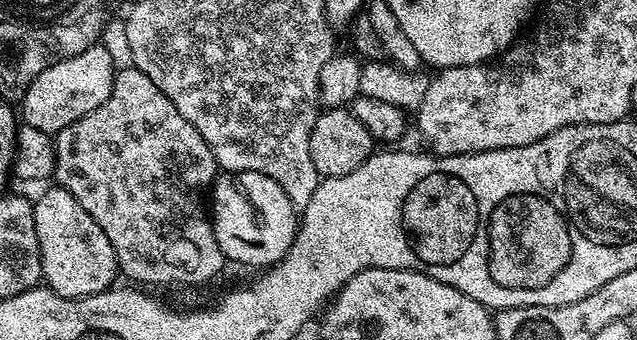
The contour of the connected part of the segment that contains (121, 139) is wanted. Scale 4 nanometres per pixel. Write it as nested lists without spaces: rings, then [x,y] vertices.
[[[134,66],[116,70],[109,101],[105,101],[105,105],[93,109],[93,113],[85,113],[85,117],[81,117],[81,121],[73,121],[73,125],[65,125],[65,129],[56,131],[53,138],[55,141],[54,182],[58,186],[64,187],[69,193],[73,193],[73,197],[77,197],[81,209],[85,209],[85,213],[89,213],[89,217],[93,217],[93,221],[97,221],[97,225],[101,225],[101,229],[105,229],[105,237],[109,237],[109,241],[113,245],[120,272],[124,276],[127,274],[129,278],[136,279],[136,281],[131,281],[139,285],[147,285],[143,283],[205,283],[225,266],[223,254],[217,245],[214,226],[205,214],[205,192],[217,178],[216,157],[211,152],[211,147],[205,141],[205,137],[201,137],[201,133],[197,133],[197,129],[193,129],[193,125],[189,125],[189,121],[185,121],[185,117],[181,117],[177,105],[173,105],[173,101],[169,101],[169,97],[165,97],[165,93],[161,93],[161,89],[157,89],[157,85],[153,85],[153,81],[149,81],[149,77],[145,77],[145,73],[141,73]]]

